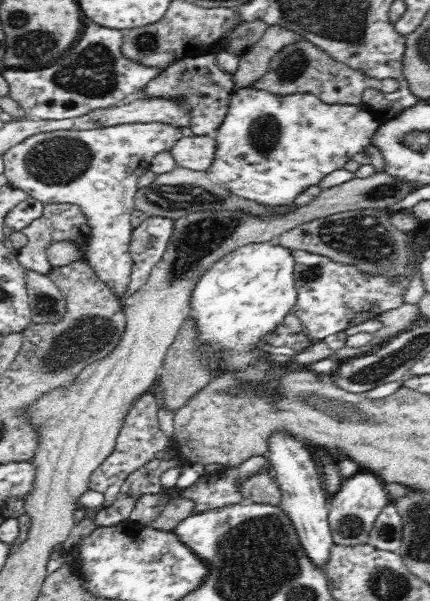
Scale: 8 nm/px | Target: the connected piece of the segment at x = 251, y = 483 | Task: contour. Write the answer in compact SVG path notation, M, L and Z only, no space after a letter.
M271 471L260 472L256 476L246 478L240 484L243 503L267 503L281 505L281 493L278 481Z

